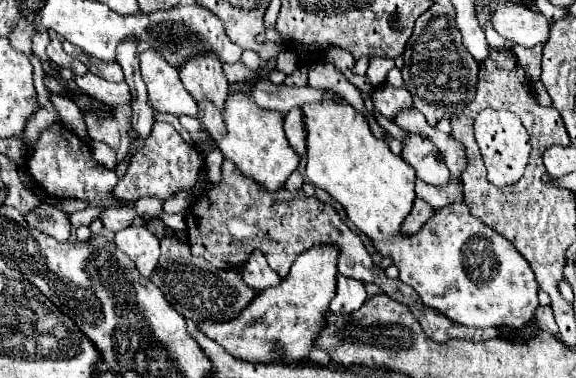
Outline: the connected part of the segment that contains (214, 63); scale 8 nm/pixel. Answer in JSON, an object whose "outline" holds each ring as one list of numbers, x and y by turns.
{"outline":[[203,52,185,60,179,66,179,78,197,102,201,98,209,98,217,108,225,104,229,84,221,68,221,60,213,52]]}

